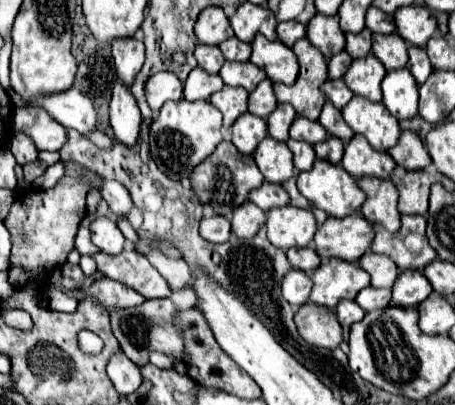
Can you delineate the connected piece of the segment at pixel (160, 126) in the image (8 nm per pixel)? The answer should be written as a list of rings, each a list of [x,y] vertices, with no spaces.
[[[185,98],[179,102],[165,102],[159,116],[151,124],[151,156],[157,162],[159,170],[165,172],[173,180],[187,178],[191,170],[203,162],[223,140],[221,138],[221,112],[209,102],[187,102]]]

